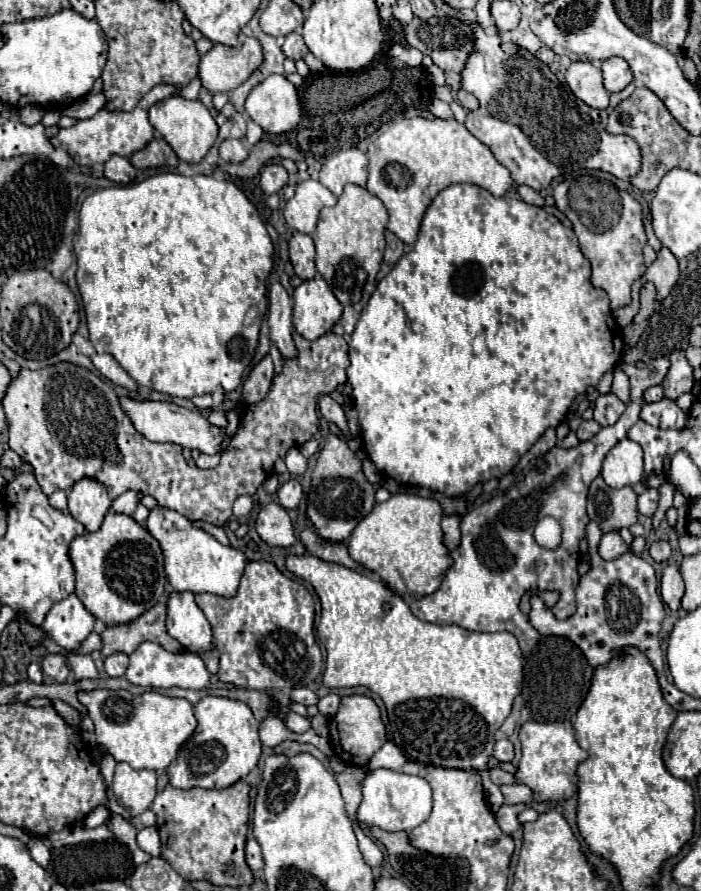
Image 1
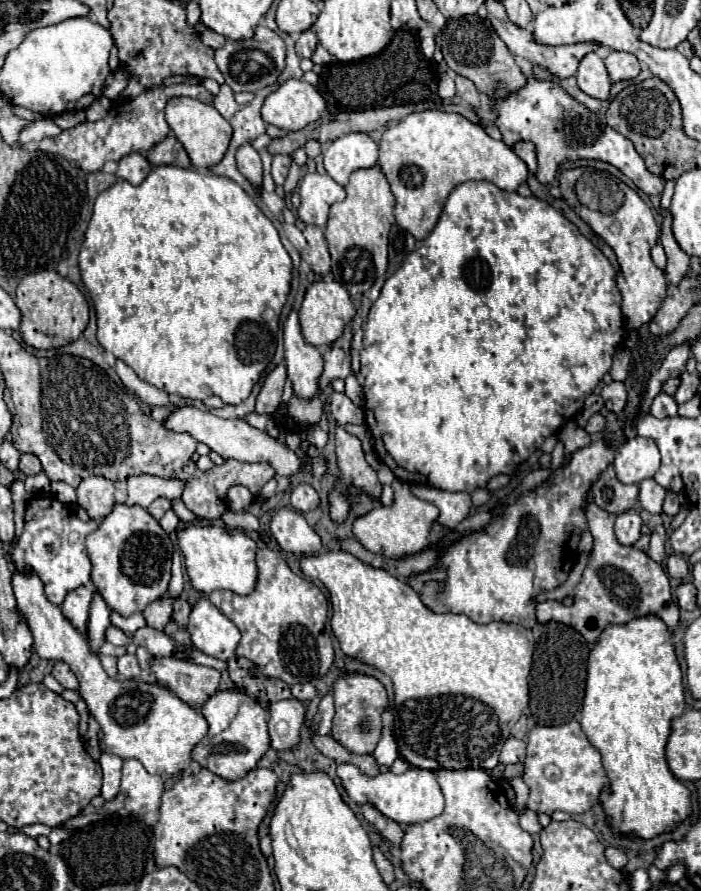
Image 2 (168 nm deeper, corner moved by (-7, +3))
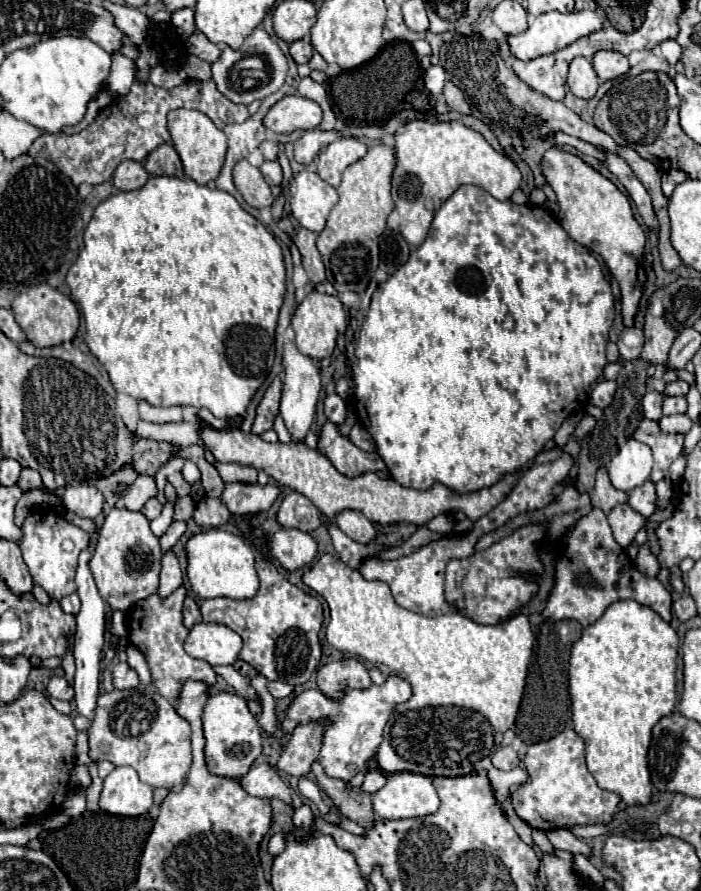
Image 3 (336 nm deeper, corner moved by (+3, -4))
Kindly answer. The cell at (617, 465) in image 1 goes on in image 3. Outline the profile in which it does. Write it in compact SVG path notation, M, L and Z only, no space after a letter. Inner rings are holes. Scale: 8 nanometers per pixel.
M629 439L611 459L607 471L615 489L631 491L649 479L653 467L651 449L635 439Z

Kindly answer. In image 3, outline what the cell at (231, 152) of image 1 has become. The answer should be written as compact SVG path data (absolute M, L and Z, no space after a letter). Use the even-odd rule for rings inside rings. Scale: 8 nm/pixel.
M241 159L233 167L233 181L235 181L235 187L239 189L239 193L243 195L243 199L251 207L259 209L259 207L273 203L273 195L271 195L269 185L265 183L261 171L257 167L249 165L249 161Z

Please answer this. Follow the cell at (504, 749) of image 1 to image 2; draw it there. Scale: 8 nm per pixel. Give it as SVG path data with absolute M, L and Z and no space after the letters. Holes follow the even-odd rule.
M509 738L509 740L503 744L499 762L507 766L507 764L523 762L523 760L525 760L525 742L519 740L519 738Z

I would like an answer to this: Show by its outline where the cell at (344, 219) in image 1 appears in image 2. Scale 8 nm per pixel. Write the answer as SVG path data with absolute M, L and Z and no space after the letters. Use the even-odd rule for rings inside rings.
M379 164L371 168L359 168L351 174L345 186L347 198L331 206L329 222L325 228L325 240L333 258L333 278L343 284L351 296L367 294L373 284L385 280L387 270L387 238L395 222L393 206L395 196Z

